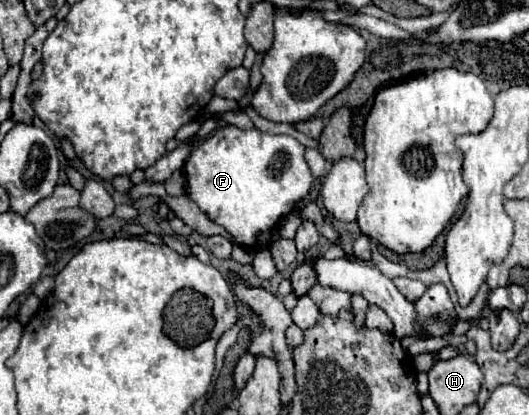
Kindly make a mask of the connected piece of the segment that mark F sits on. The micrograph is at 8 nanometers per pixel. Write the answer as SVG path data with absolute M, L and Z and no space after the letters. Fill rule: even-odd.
M227 125L223 129L213 131L191 151L185 163L187 195L213 223L225 227L233 235L235 243L251 247L261 233L275 229L279 221L287 217L293 211L293 207L309 193L313 175L305 163L303 153L305 147L291 135L269 135L257 129L243 131L235 125Z

